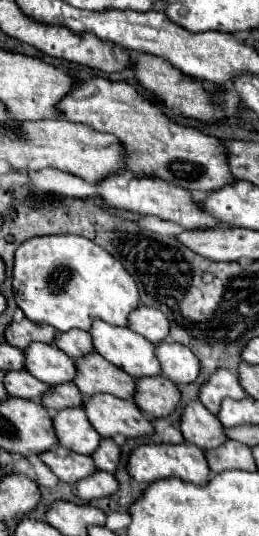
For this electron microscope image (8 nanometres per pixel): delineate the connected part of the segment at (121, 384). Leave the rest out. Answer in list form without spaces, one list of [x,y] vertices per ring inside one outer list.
[[[97,352],[77,358],[75,370],[73,382],[83,396],[113,394],[117,398],[131,398],[135,392],[135,380],[123,370],[107,364]]]

